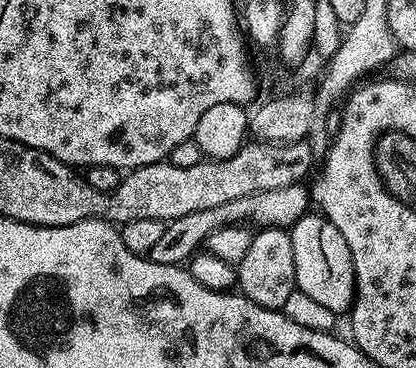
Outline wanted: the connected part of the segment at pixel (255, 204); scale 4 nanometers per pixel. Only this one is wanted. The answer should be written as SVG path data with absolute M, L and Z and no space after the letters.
M304 184L279 187L275 191L263 191L243 199L231 199L231 203L223 203L223 207L207 207L207 211L195 211L168 222L163 236L155 242L155 247L151 247L147 256L160 265L181 265L208 242L211 233L225 225L252 223L257 227L292 227L310 209L311 193Z

